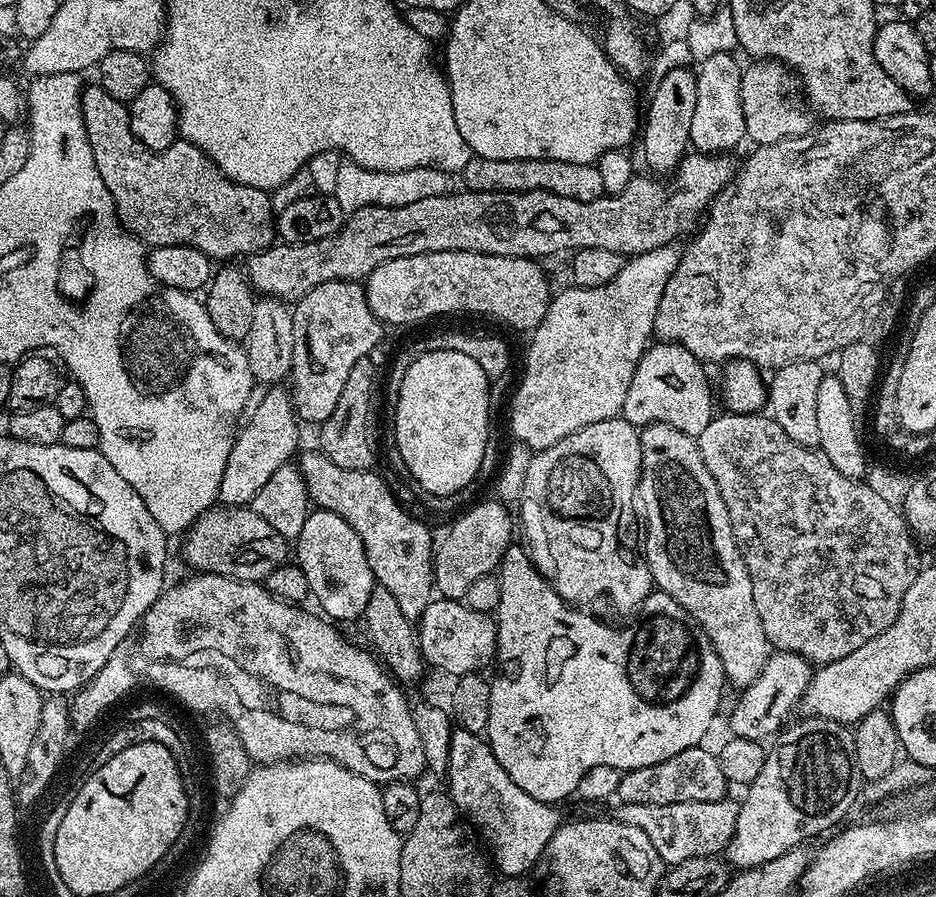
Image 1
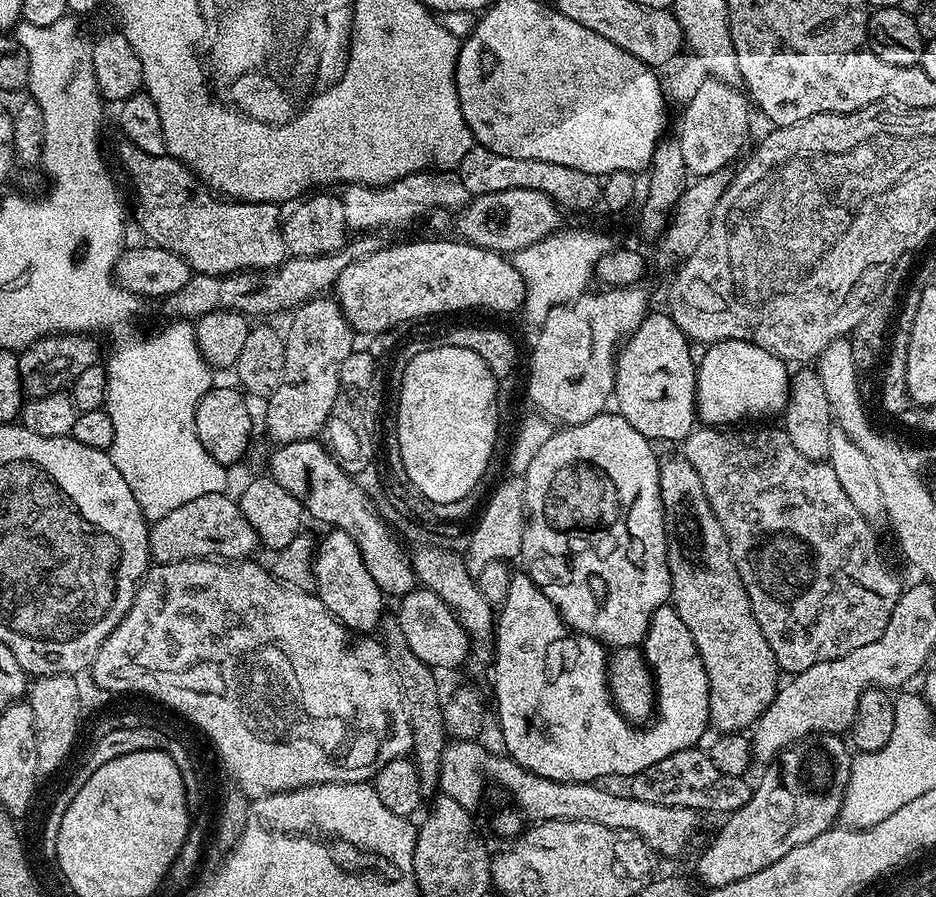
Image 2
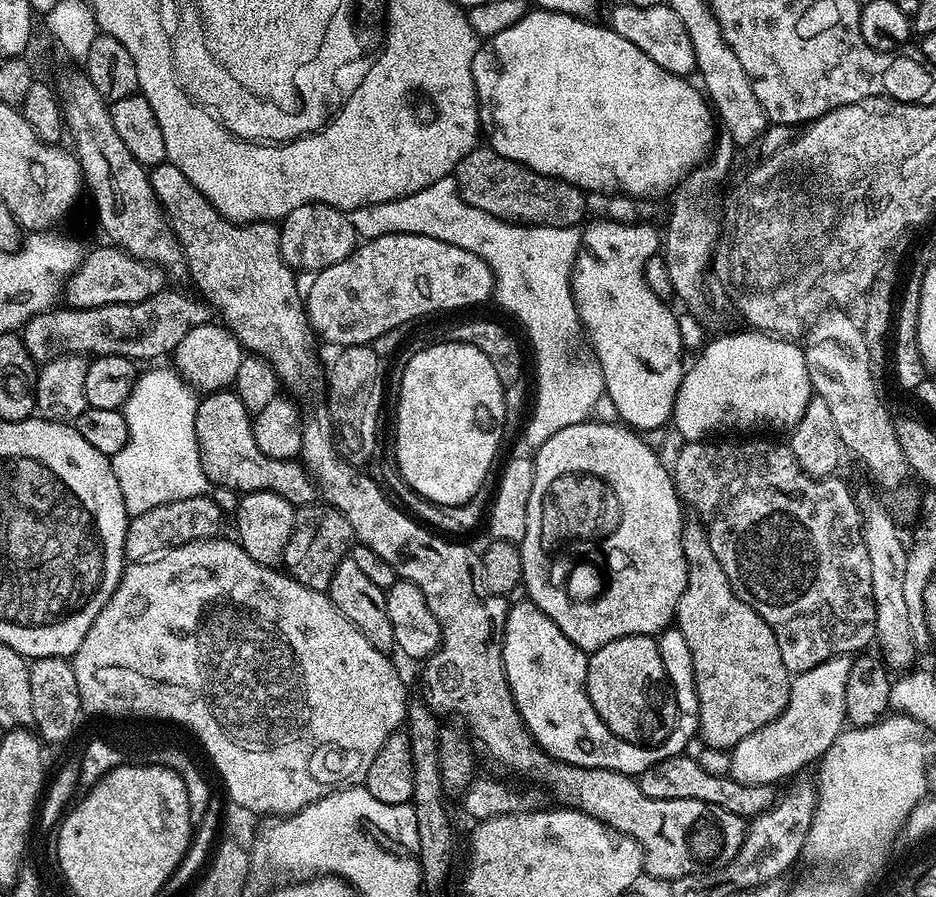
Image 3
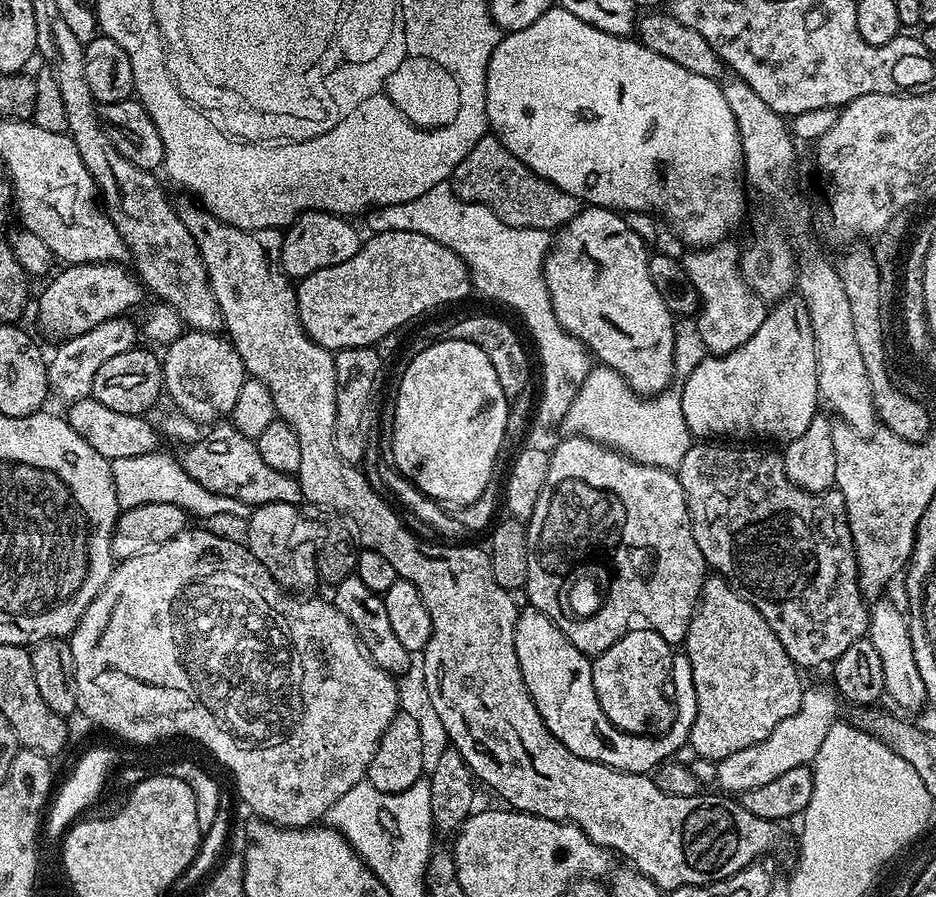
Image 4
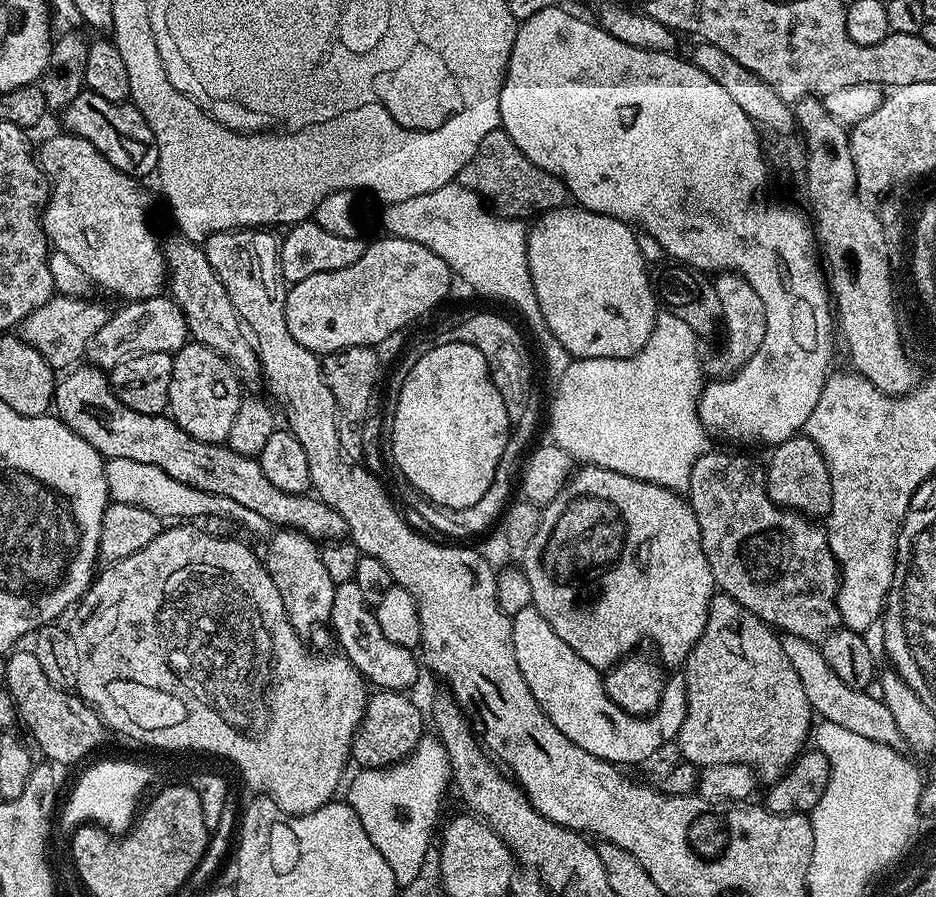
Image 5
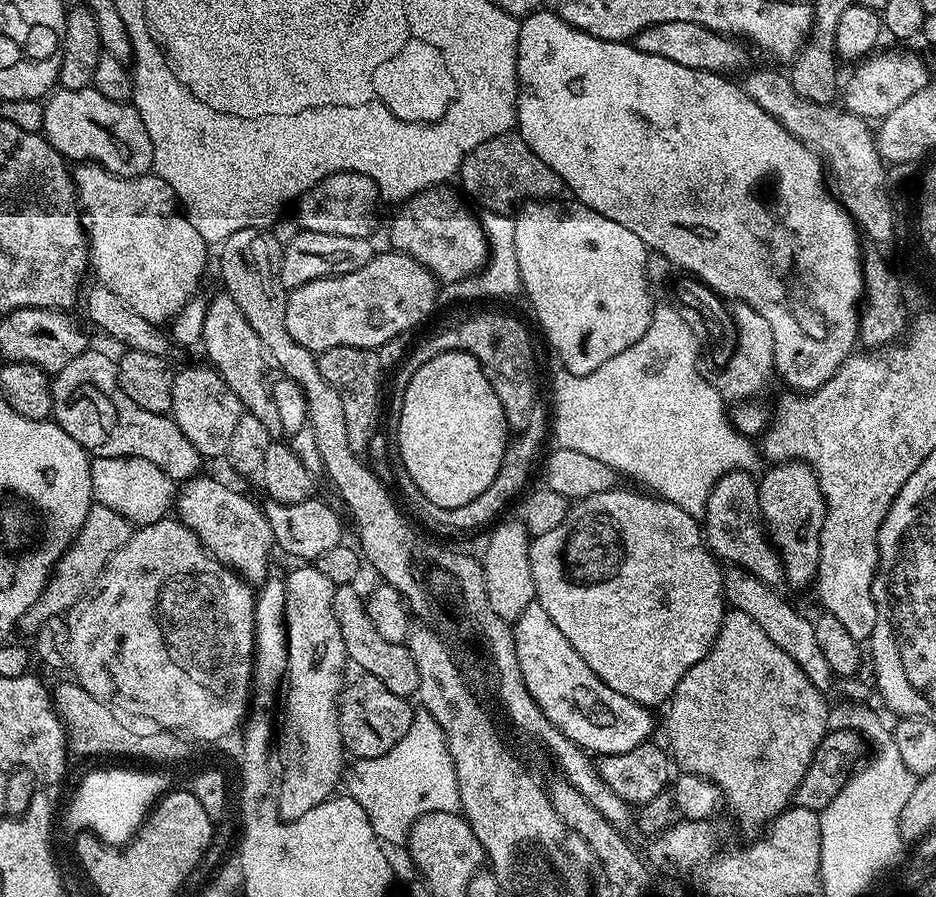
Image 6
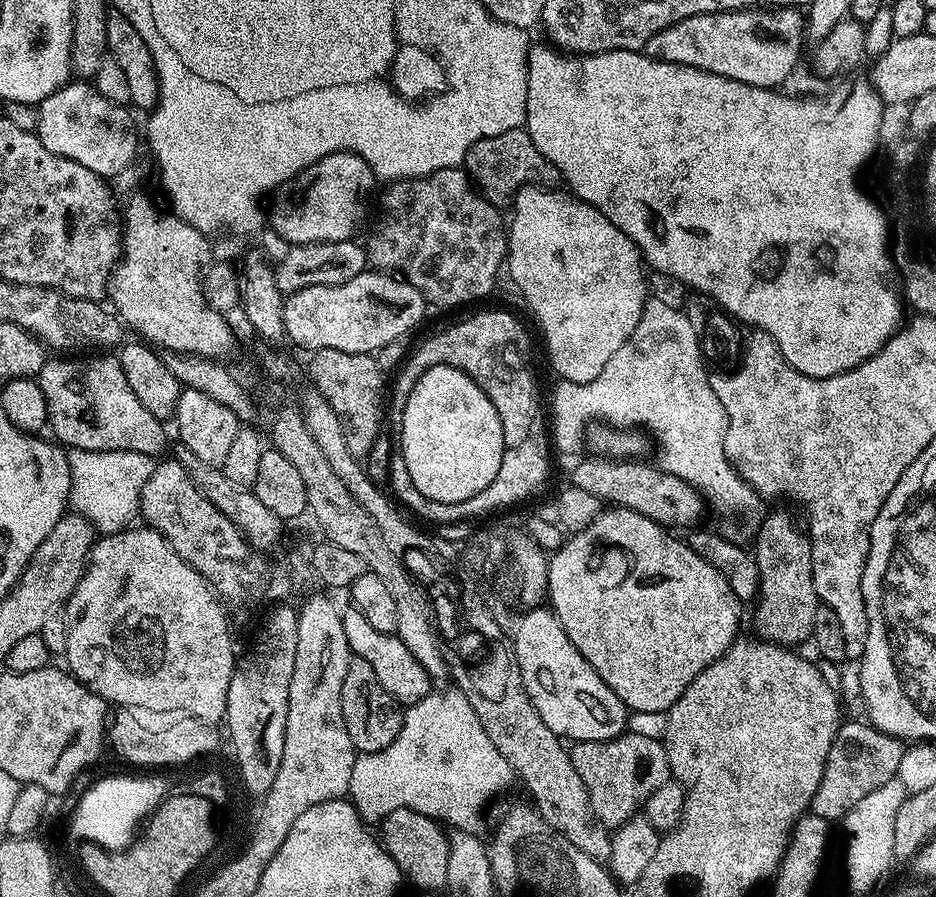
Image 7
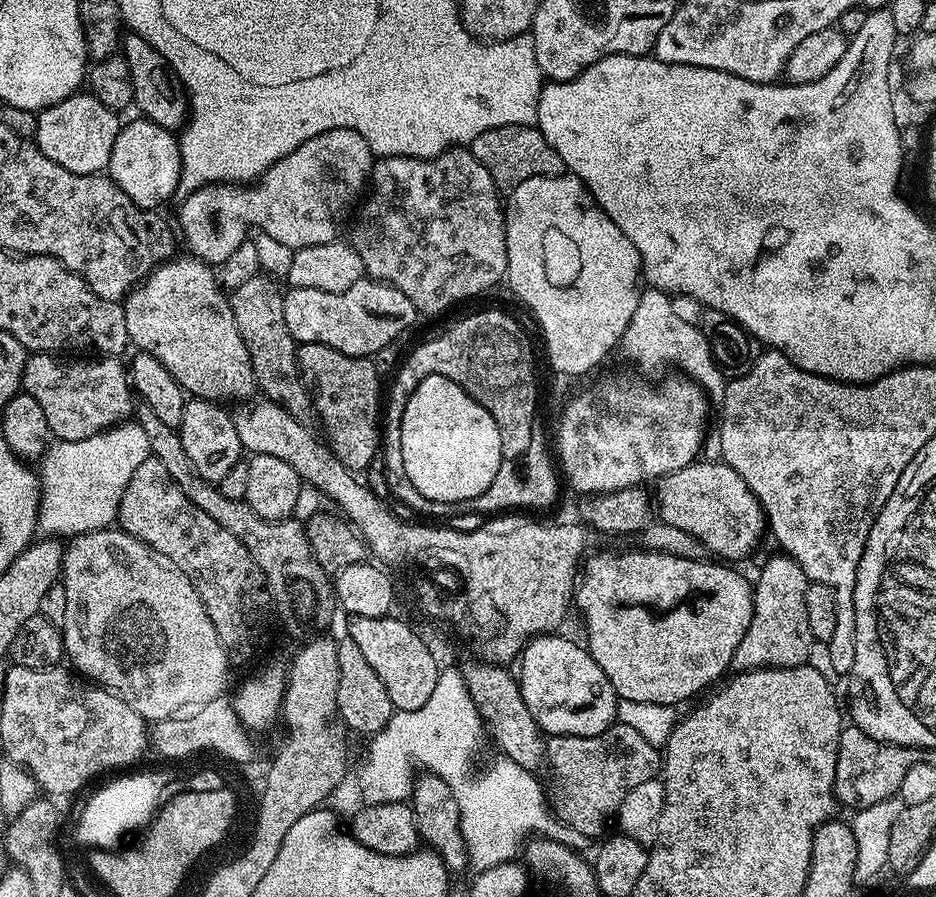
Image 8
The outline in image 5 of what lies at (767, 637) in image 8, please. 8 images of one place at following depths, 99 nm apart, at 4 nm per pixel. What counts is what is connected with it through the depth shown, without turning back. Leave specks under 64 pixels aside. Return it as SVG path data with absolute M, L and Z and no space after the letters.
M807 434L791 436L786 442L771 449L772 457L766 463L768 493L779 508L789 508L809 518L827 517L832 508L830 470L814 442Z

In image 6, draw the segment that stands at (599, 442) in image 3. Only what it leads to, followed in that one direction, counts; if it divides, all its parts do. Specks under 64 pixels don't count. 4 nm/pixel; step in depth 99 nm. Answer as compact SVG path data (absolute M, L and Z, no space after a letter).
M617 486L603 490L601 493L590 494L584 499L577 499L569 507L560 526L531 541L529 562L536 591L535 603L540 604L542 610L546 610L546 614L550 614L550 622L554 622L554 626L558 626L558 630L562 630L566 642L570 642L570 646L574 646L574 650L578 650L582 662L586 662L586 666L590 666L590 670L594 670L594 674L598 674L598 678L602 682L606 682L606 686L610 686L610 690L614 690L646 708L655 709L656 704L667 705L668 701L672 699L678 682L686 674L686 670L690 670L690 666L694 666L711 650L724 621L726 601L724 598L724 574L721 565L716 557L708 551L708 545L704 542L701 521L697 517L686 514L686 510L674 506L674 502L661 500L655 494L640 492L631 492L628 488Z

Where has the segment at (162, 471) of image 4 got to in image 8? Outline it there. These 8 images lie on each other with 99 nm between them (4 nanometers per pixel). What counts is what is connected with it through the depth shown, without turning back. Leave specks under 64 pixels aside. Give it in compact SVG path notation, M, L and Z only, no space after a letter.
M135 422L113 424L90 438L53 443L38 464L40 512L36 516L37 529L48 538L71 538L82 532L97 532L115 525L120 515L122 494L126 494L126 486L130 486L130 478L134 478L134 470L148 459L150 442L146 442L146 430Z

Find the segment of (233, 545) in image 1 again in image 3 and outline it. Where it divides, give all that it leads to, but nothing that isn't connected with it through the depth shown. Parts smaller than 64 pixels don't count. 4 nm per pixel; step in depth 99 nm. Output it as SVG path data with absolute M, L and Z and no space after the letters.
M205 494L194 498L182 498L178 502L166 502L146 510L146 514L131 517L126 532L125 557L129 561L139 562L167 554L171 548L189 544L192 540L211 540L221 535L220 527L224 524L224 512Z

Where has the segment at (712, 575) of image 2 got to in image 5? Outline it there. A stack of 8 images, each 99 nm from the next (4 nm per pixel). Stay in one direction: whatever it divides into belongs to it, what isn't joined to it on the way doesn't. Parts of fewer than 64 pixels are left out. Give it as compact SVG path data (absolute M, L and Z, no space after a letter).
M723 594L712 597L710 610L706 618L706 626L702 630L702 638L690 650L688 659L682 668L682 675L686 682L686 718L682 722L682 730L677 734L674 741L675 747L680 747L680 752L685 761L697 766L710 764L746 764L751 766L758 773L759 779L764 782L779 780L785 772L791 768L796 757L805 751L807 742L810 740L810 733L814 728L814 713L810 702L806 702L806 693L802 691L802 682L798 682L798 674L794 674L794 666L790 666L790 658L786 658L786 650L782 650L780 636L769 625L754 615L749 608L742 606L734 598Z

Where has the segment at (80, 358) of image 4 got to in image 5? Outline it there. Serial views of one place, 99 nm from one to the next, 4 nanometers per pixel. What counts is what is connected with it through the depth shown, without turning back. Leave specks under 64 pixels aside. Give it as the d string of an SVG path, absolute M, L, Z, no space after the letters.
M161 294L145 300L134 300L120 307L124 308L113 311L106 326L102 326L102 330L98 330L98 334L94 334L94 338L89 342L86 353L89 365L101 370L111 370L115 364L120 364L131 356L155 352L175 354L183 344L189 343L188 323L184 312L176 305L171 295Z

